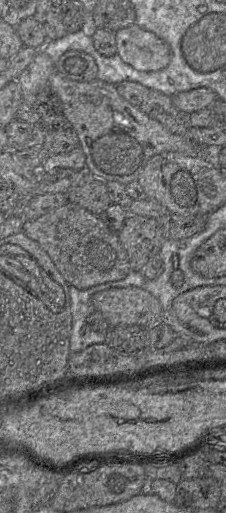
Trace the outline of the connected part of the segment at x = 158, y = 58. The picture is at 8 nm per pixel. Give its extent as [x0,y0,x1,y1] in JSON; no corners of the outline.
[115,24,170,71]

